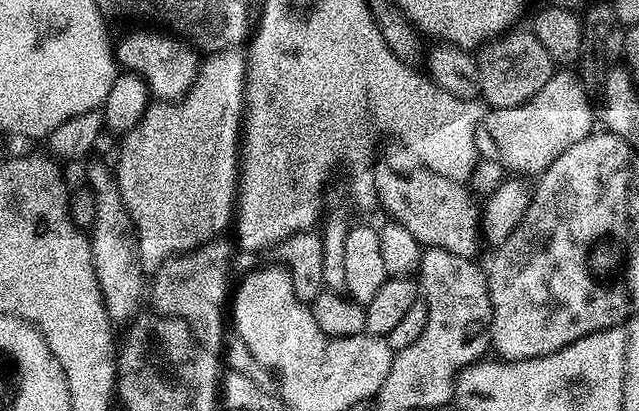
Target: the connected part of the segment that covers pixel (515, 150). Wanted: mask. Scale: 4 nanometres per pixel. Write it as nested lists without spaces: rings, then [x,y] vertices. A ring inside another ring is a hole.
[[[566,67],[559,68],[524,103],[516,107],[490,109],[484,122],[484,137],[490,140],[494,148],[493,156],[497,158],[506,171],[514,175],[541,175],[568,147],[580,143],[596,129],[596,109],[592,104],[591,94],[584,84],[583,78],[578,77]]]

